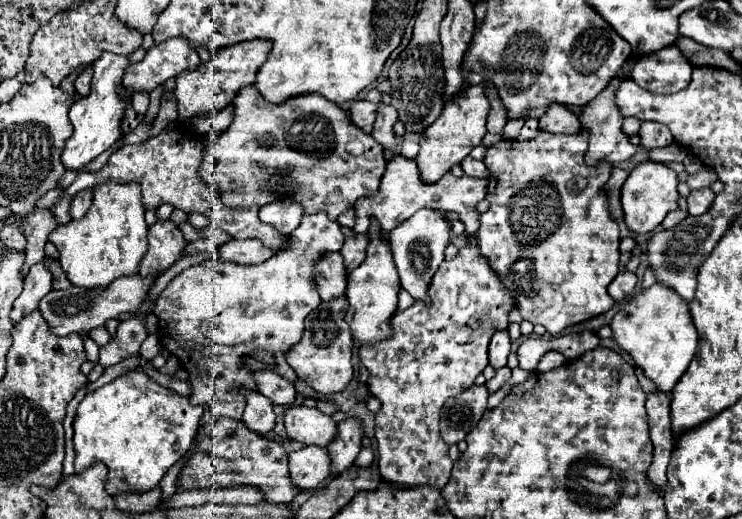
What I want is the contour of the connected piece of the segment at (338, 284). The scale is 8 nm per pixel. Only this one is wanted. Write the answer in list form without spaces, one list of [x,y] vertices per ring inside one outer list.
[[[326,252],[314,262],[314,282],[322,300],[342,296],[346,290],[346,276],[340,252]]]

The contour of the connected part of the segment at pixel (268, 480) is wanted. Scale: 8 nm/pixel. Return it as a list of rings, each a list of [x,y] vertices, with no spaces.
[[[216,418],[210,426],[200,426],[198,444],[194,454],[188,458],[180,472],[178,488],[228,488],[238,484],[250,484],[264,490],[268,502],[292,502],[298,488],[292,484],[288,470],[288,452],[284,446],[272,438],[250,432],[240,420]]]

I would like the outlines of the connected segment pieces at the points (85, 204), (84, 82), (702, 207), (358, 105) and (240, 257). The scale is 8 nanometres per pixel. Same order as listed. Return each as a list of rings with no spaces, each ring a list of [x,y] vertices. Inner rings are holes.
[[[82,190],[82,192],[78,192],[78,194],[72,198],[72,202],[70,202],[70,218],[72,218],[72,220],[82,218],[82,216],[88,212],[90,204],[92,204],[92,190]]]
[[[88,66],[88,68],[84,68],[84,70],[78,74],[78,78],[76,78],[76,92],[78,92],[80,96],[86,96],[86,94],[90,92],[90,82],[92,82],[92,68]]]
[[[700,188],[700,190],[692,190],[688,196],[688,214],[690,216],[700,216],[704,214],[712,202],[714,202],[714,192],[710,188]]]
[[[356,100],[356,102],[352,102],[350,118],[352,118],[352,122],[354,122],[360,130],[364,130],[366,134],[372,132],[374,116],[376,116],[376,104],[366,102],[366,100]]]
[[[230,240],[220,246],[220,260],[234,264],[260,264],[268,260],[274,252],[264,248],[258,240]]]

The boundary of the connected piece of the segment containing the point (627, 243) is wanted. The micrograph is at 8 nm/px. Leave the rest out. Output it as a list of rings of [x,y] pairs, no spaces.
[[[622,238],[622,242],[620,242],[620,270],[626,268],[626,262],[630,260],[634,246],[636,246],[636,242],[632,238]]]

